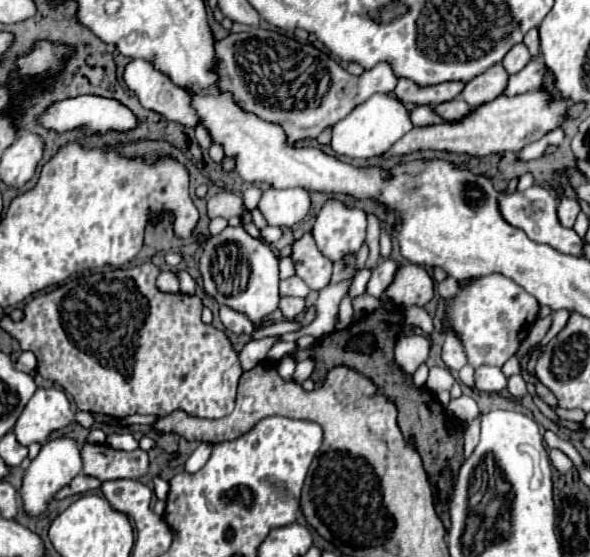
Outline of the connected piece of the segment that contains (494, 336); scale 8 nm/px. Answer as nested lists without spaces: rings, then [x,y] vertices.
[[[499,273],[467,279],[465,285],[453,277],[447,277],[437,285],[437,293],[445,303],[449,331],[461,337],[467,363],[475,369],[481,365],[503,367],[505,361],[517,353],[521,341],[527,337],[527,331],[533,327],[539,313],[537,299],[529,295],[521,285]]]

